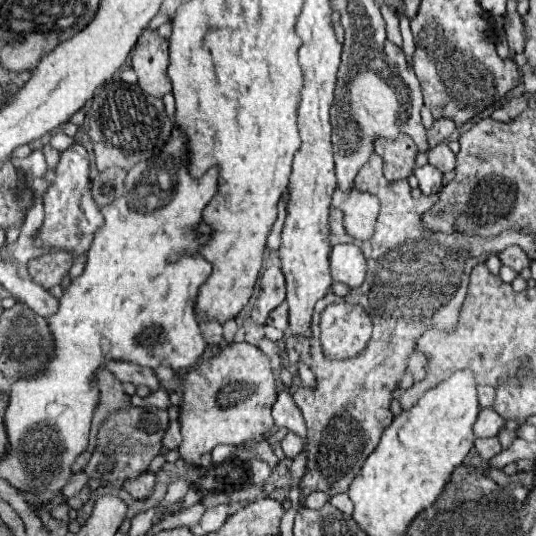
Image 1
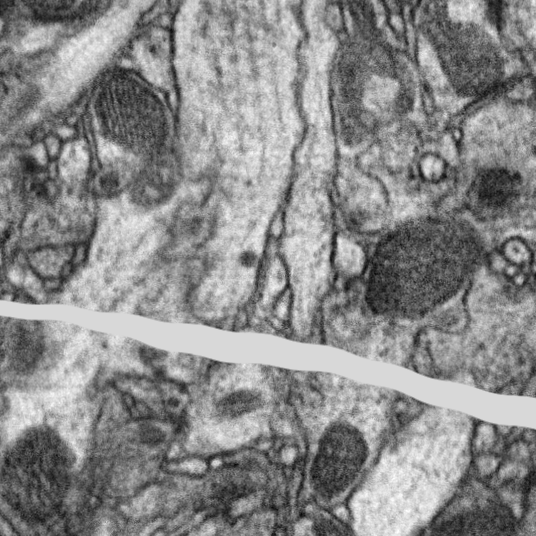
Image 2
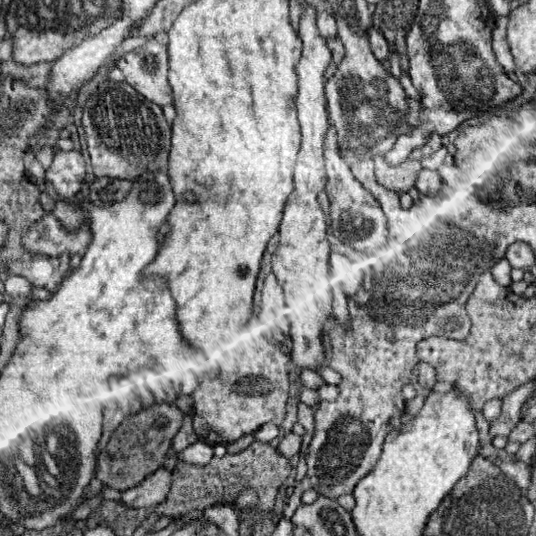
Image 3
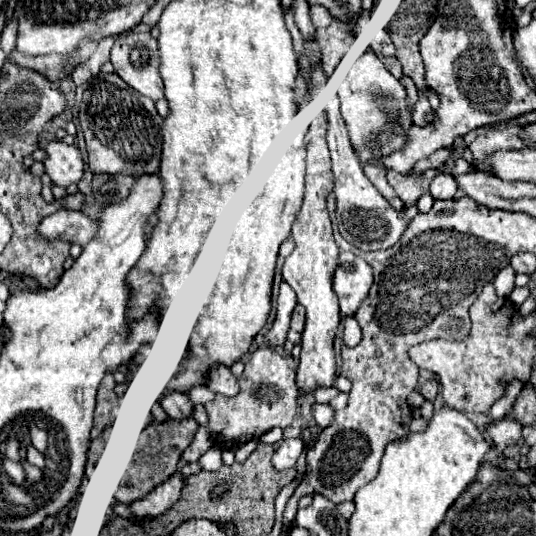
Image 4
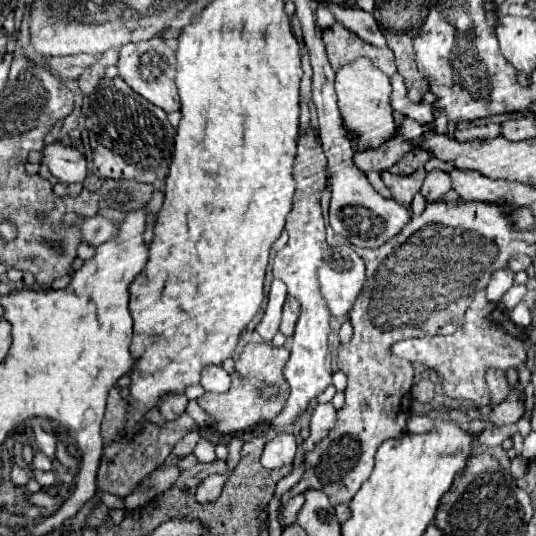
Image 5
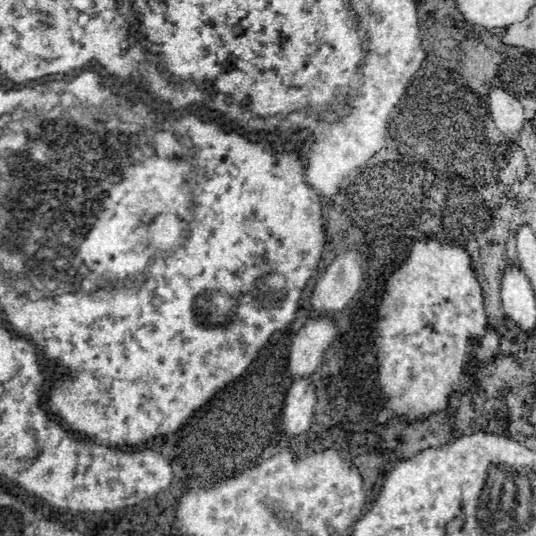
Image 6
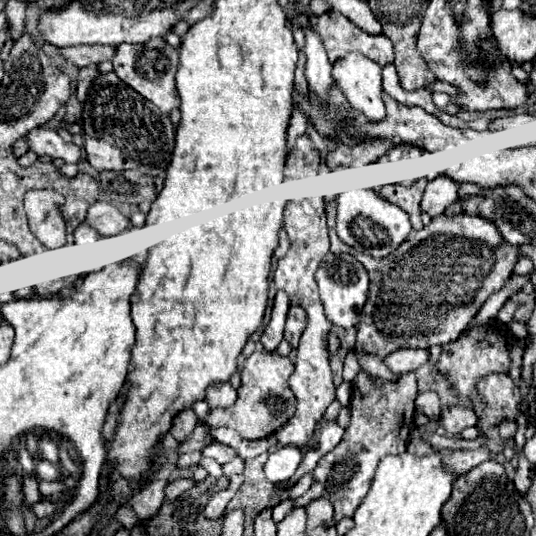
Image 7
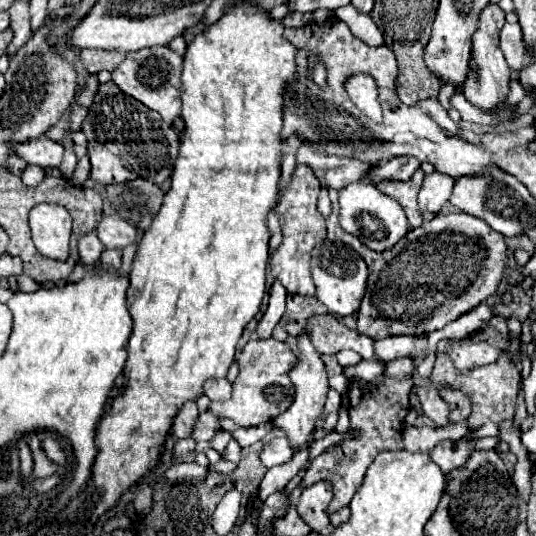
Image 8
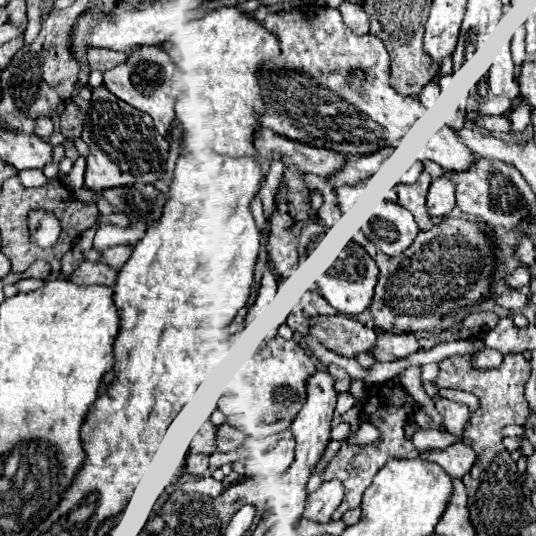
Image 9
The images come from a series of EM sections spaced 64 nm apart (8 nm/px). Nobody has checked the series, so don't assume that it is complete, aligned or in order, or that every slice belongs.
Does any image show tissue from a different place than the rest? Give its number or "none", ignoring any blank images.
6

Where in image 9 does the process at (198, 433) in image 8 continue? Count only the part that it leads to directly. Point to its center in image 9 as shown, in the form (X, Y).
(229, 439)

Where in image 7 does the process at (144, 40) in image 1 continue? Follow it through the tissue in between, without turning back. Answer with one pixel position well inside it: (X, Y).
(149, 69)

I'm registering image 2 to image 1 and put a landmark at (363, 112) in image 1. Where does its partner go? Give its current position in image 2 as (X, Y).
(365, 100)

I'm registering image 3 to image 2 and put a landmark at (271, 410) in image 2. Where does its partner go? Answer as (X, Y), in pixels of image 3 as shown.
(276, 397)

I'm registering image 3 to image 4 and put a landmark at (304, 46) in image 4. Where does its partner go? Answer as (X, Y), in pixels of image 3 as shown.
(307, 51)

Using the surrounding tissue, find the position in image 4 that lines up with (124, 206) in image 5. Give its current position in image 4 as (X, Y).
(118, 202)

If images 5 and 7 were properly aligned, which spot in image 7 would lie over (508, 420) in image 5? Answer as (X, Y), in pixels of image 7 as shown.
(511, 428)

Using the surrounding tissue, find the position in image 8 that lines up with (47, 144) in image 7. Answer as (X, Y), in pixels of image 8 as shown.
(51, 157)

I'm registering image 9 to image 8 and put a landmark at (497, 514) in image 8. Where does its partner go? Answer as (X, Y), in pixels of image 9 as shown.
(509, 517)

